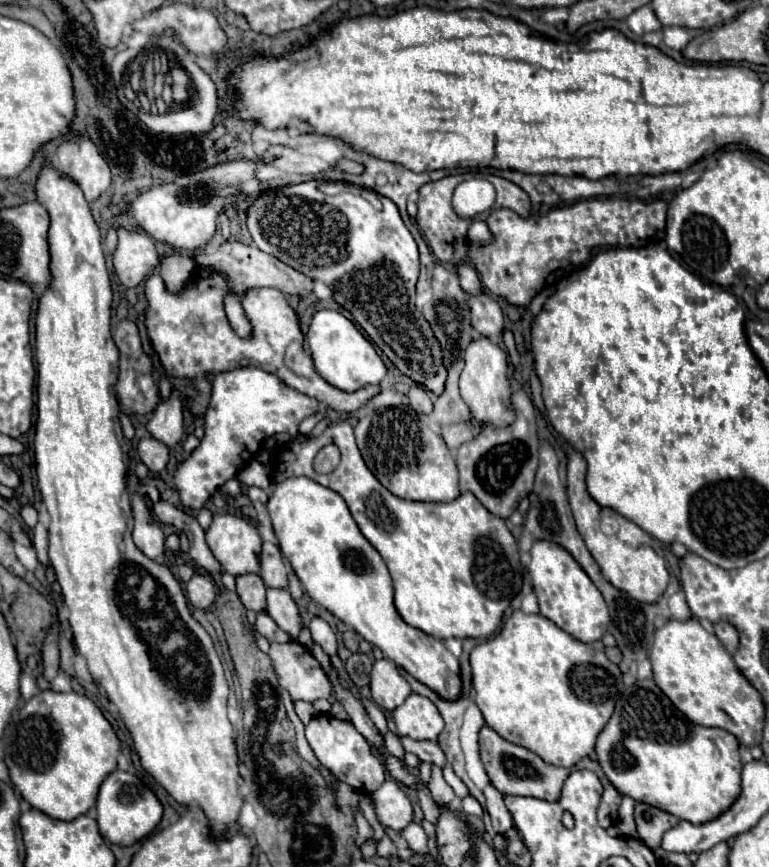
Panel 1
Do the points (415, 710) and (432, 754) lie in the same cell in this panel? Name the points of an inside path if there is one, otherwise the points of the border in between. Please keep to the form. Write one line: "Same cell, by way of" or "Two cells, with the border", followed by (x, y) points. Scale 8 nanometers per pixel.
Two cells, with the border (401, 737), (407, 736), (411, 737), (411, 739), (416, 739), (417, 741), (429, 740), (437, 742)

